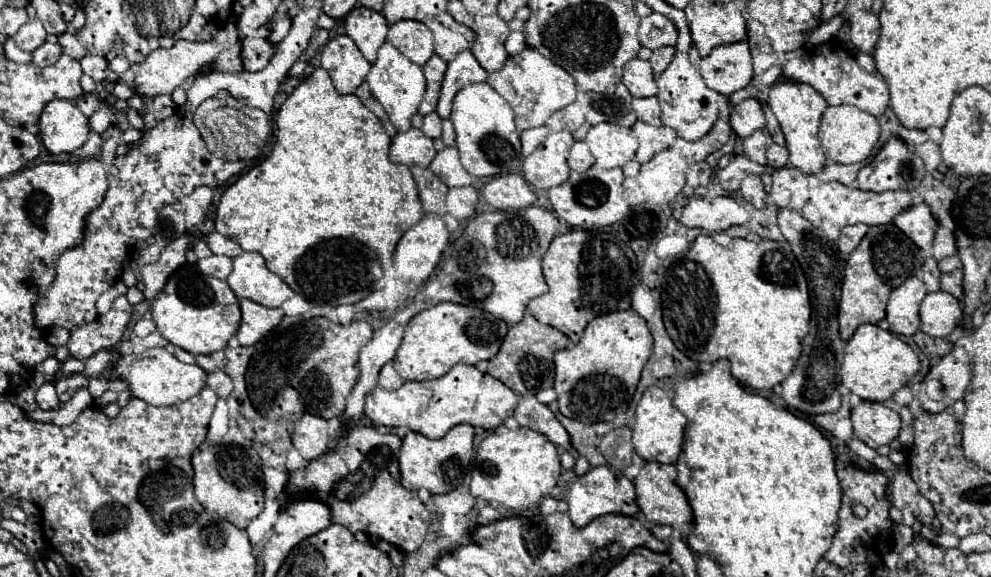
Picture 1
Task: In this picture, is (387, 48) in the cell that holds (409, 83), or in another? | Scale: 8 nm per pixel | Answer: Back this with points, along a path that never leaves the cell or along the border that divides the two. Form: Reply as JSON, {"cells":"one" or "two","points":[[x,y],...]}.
{"cells":"one","points":[[409,77],[397,60]]}

